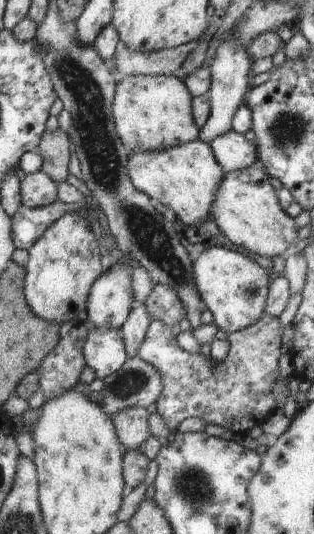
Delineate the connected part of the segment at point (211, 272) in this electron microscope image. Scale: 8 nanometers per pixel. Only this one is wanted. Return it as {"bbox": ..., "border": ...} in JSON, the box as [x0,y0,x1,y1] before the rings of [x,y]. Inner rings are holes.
{"bbox":[192,247,271,336],"border":[[[209,247],[202,250],[192,265],[204,308],[211,311],[214,323],[228,336],[251,326],[263,316],[271,276],[246,253],[227,247]]]}

